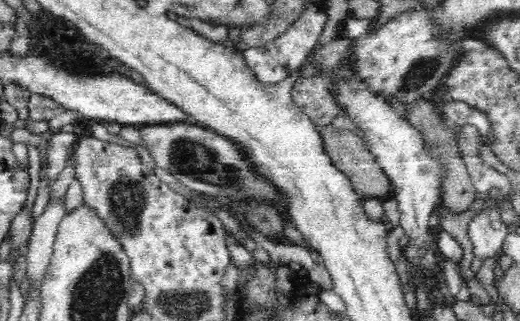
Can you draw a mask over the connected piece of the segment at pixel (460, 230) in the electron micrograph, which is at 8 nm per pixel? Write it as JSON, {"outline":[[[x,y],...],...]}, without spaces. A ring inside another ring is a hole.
{"outline":[[[475,200],[469,208],[464,212],[464,214],[454,214],[450,212],[442,204],[437,205],[433,214],[436,214],[439,218],[438,225],[440,225],[444,231],[449,232],[460,245],[464,247],[464,256],[460,260],[460,264],[457,266],[457,270],[460,275],[464,278],[469,278],[475,276],[470,269],[470,264],[474,258],[473,254],[473,244],[470,239],[466,237],[466,229],[469,226],[470,219],[485,205],[482,200]]]}

